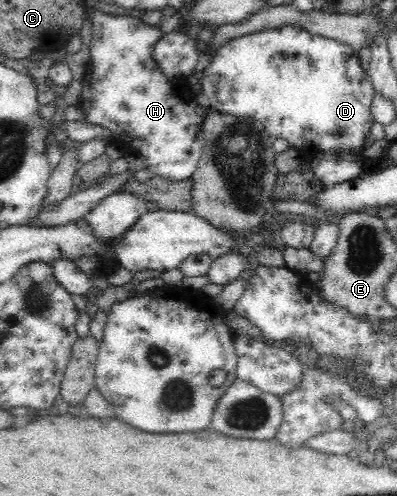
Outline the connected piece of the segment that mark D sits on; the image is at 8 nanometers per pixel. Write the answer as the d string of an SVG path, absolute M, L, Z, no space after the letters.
M282 25L282 27L272 27L272 29L264 29L253 34L243 35L236 39L231 39L224 47L220 47L220 51L212 57L210 65L204 70L204 78L202 79L202 90L210 103L210 109L218 113L229 114L238 119L252 119L260 123L268 135L272 137L282 137L286 139L289 145L300 149L300 151L310 151L313 156L318 151L333 151L333 153L358 153L362 155L364 139L366 135L370 135L370 127L374 123L370 112L370 103L372 103L372 95L375 93L373 84L371 83L370 74L367 76L362 70L359 56L348 45L340 43L335 39L328 39L322 35L312 34L297 25Z

